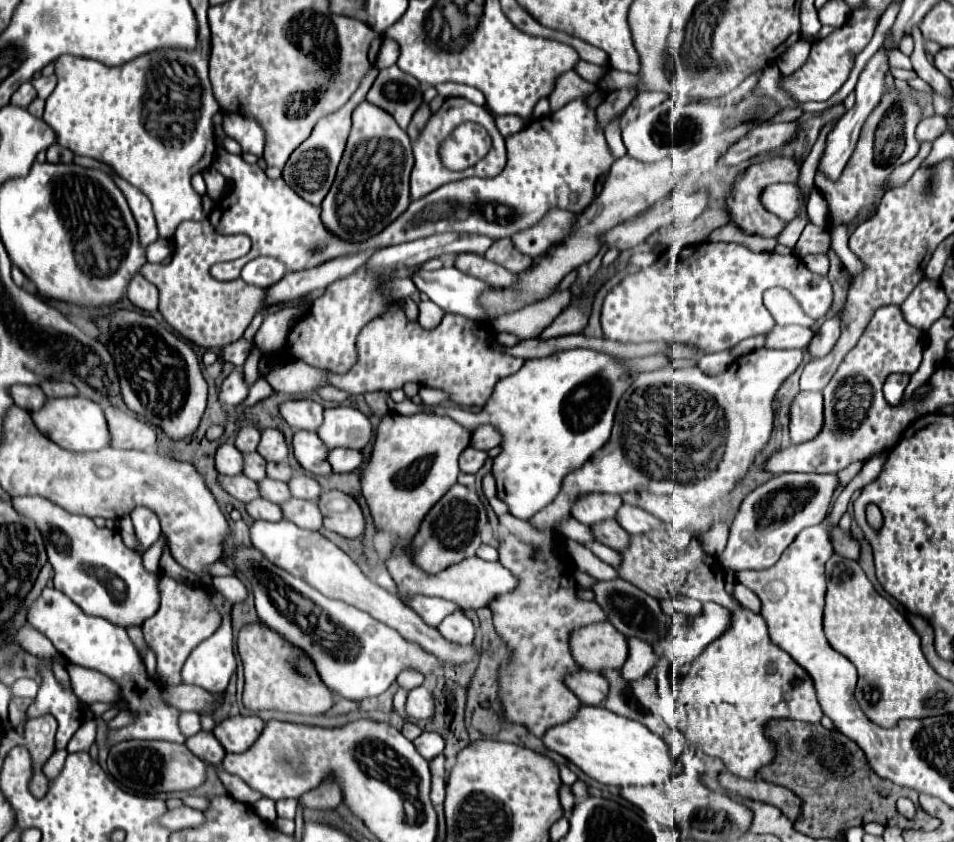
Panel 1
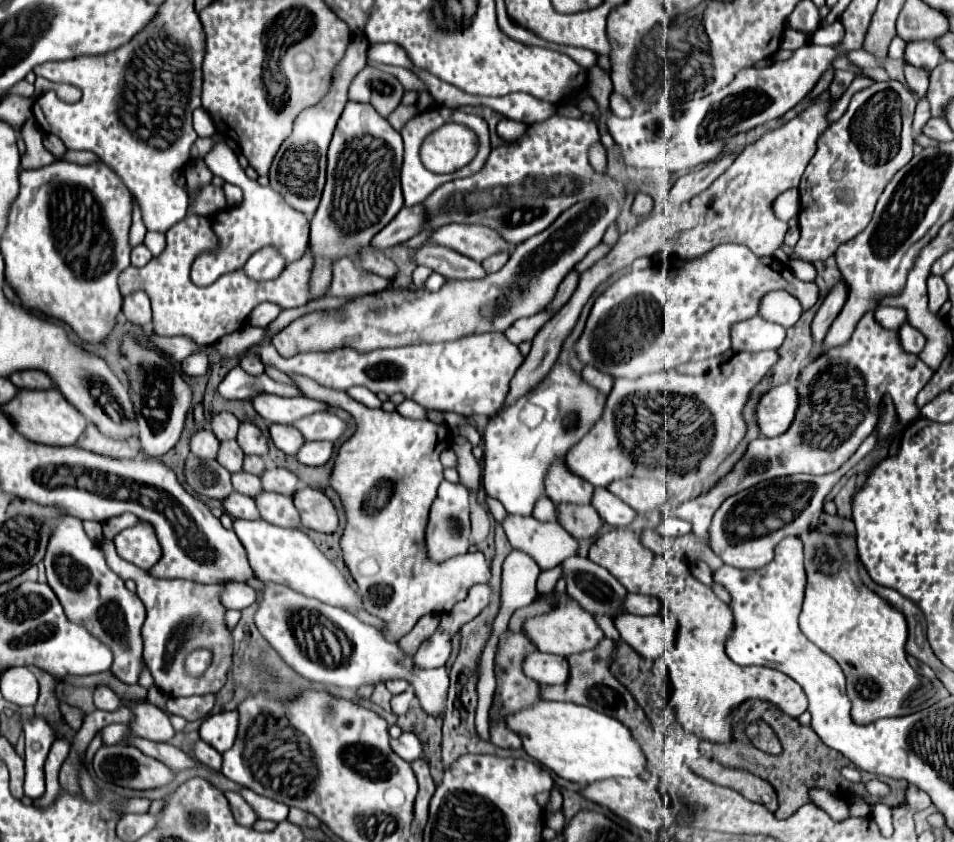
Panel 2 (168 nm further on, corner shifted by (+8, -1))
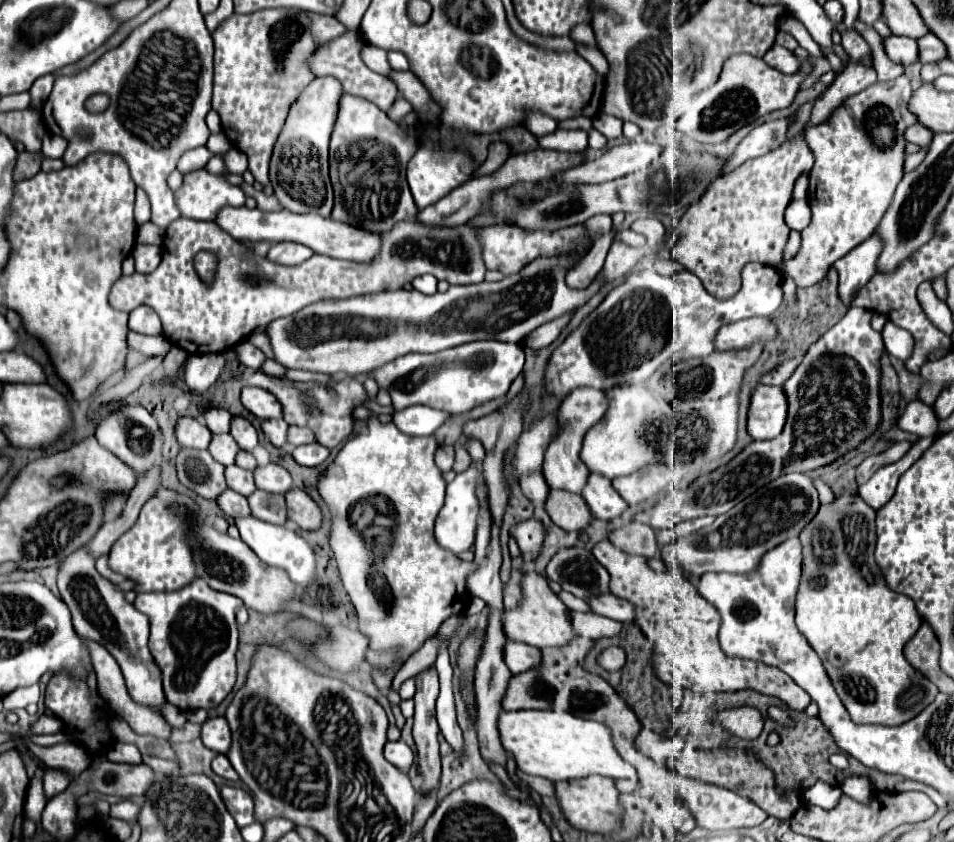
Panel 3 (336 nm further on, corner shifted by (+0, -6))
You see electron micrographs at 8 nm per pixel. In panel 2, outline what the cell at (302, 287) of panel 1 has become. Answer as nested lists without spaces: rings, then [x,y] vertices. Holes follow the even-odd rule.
[[[421,205],[403,207],[399,215],[395,215],[395,219],[371,239],[369,247],[383,251],[397,243],[403,243],[419,233],[419,223],[423,223],[423,207]]]

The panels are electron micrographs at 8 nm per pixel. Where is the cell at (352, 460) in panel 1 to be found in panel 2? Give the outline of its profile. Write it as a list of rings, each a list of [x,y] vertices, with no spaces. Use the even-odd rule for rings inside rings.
[[[311,441],[307,443],[307,447],[303,447],[297,455],[297,459],[303,463],[303,465],[309,465],[309,467],[319,467],[319,465],[325,465],[333,455],[333,443],[323,443],[323,441]]]

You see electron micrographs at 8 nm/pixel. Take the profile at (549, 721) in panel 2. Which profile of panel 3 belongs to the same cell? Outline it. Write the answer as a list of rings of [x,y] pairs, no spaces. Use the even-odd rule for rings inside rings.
[[[517,710],[517,712],[499,712],[497,728],[503,748],[513,756],[517,768],[531,776],[543,776],[551,782],[571,780],[591,774],[601,774],[607,778],[631,778],[635,768],[623,758],[619,758],[613,748],[609,728],[593,722],[571,716],[569,712],[555,710]]]

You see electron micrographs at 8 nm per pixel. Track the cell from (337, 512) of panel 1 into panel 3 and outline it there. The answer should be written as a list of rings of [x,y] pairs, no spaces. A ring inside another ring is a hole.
[[[291,488],[285,492],[287,502],[287,520],[295,522],[301,530],[317,530],[321,526],[321,510],[319,506],[299,488]]]

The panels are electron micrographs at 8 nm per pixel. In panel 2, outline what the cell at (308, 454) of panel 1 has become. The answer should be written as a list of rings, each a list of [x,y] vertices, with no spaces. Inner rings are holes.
[[[271,425],[269,433],[277,449],[281,449],[285,455],[297,457],[299,449],[305,445],[303,435],[293,425]]]

